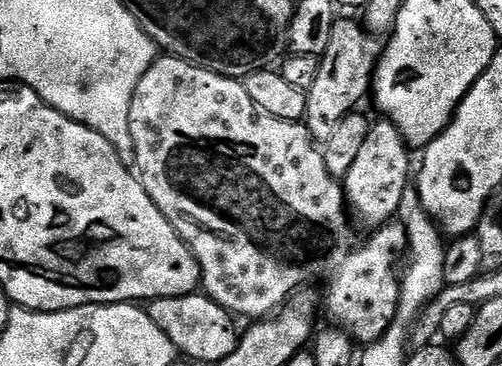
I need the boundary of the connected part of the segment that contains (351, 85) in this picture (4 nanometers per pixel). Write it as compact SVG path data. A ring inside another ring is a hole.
M339 20L332 28L332 40L328 48L320 55L316 80L312 88L306 91L306 117L304 125L321 144L332 136L332 131L340 125L344 116L355 113L362 102L362 97L372 90L372 75L378 66L378 57L382 55L383 43L366 29L361 21L345 22Z

